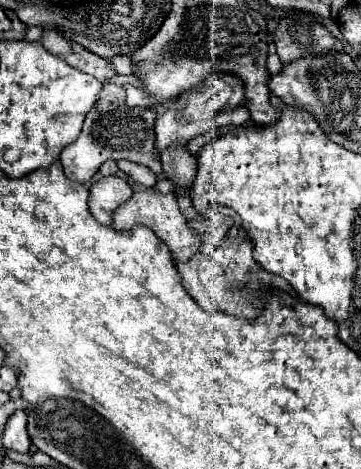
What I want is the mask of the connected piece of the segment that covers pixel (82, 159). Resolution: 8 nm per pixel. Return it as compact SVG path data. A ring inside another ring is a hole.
M106 86L100 100L86 114L80 136L62 150L60 164L70 180L88 182L106 160L130 160L130 162L150 168L154 174L162 172L160 158L154 154L156 110L154 108L130 108L130 106L126 106L126 102L122 102L122 98L124 98L124 90L120 86ZM108 90L114 92L112 98L108 98L108 94L106 94ZM140 156L142 156L142 160L140 160Z

